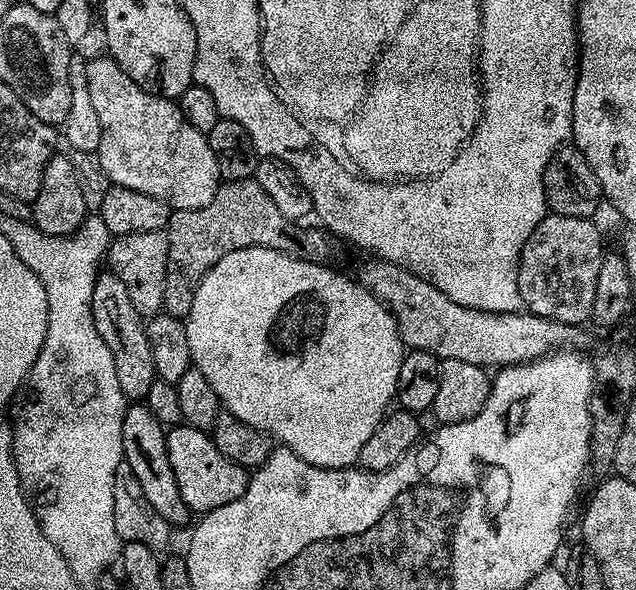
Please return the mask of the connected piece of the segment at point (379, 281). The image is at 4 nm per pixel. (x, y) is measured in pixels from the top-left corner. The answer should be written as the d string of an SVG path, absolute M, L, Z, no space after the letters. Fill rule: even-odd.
M368 261L372 262L362 263L354 278L388 307L408 350L425 350L441 360L466 360L466 364L475 366L503 368L532 362L565 348L584 352L592 342L583 325L567 326L527 312L496 314L491 308L454 304L450 296L438 292L434 284L422 280L414 272L392 262Z

